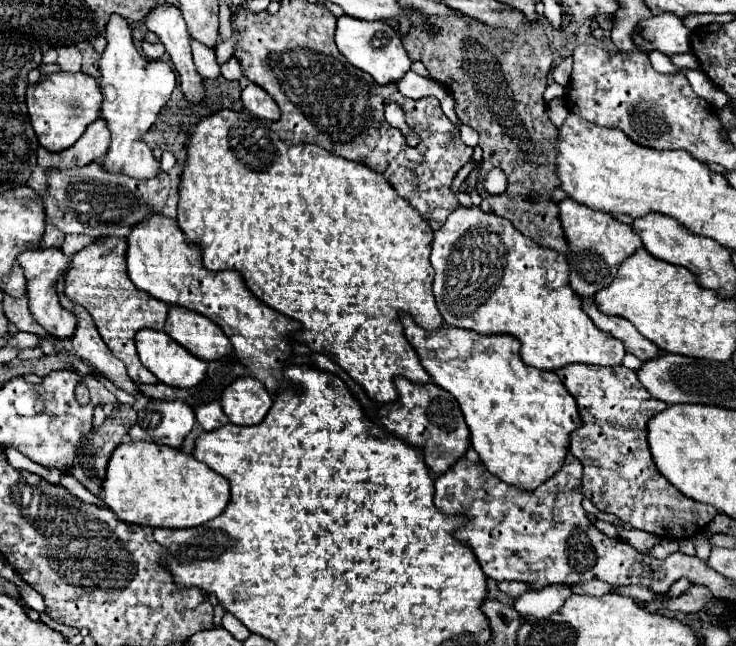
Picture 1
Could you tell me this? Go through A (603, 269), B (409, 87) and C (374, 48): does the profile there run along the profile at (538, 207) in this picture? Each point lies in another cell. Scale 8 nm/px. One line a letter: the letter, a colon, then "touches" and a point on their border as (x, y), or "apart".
A: touches (563, 229)
B: touches (449, 93)
C: touches (405, 49)

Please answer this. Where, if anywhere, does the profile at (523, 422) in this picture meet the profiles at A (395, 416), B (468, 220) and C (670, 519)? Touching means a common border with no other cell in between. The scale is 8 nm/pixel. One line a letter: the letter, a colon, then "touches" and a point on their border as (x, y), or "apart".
A: touches (459, 407)
B: touches (502, 333)
C: touches (575, 403)

